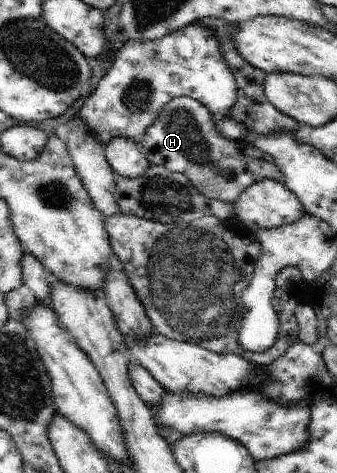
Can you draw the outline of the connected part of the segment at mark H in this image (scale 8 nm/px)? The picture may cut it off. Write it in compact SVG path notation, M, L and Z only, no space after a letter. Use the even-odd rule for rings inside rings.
M187 95L176 97L164 105L158 119L146 129L139 144L151 164L187 175L206 199L233 204L248 187L264 179L286 185L274 157L246 141L230 141L220 137L210 110Z

